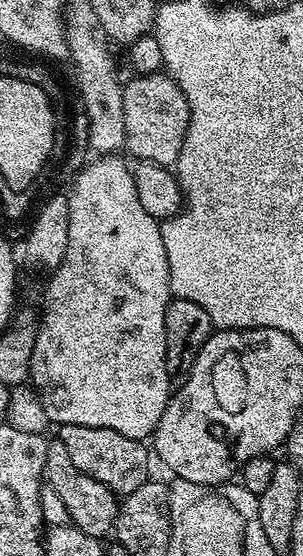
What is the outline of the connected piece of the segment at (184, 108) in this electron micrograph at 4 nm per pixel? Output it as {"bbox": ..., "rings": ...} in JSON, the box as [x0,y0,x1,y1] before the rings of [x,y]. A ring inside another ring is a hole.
{"bbox":[123,71,189,165],"rings":[[[164,71],[146,76],[134,75],[123,87],[123,126],[125,127],[125,148],[134,156],[134,161],[146,164],[176,165],[179,150],[183,150],[183,138],[187,138],[189,107],[183,90]]]}

